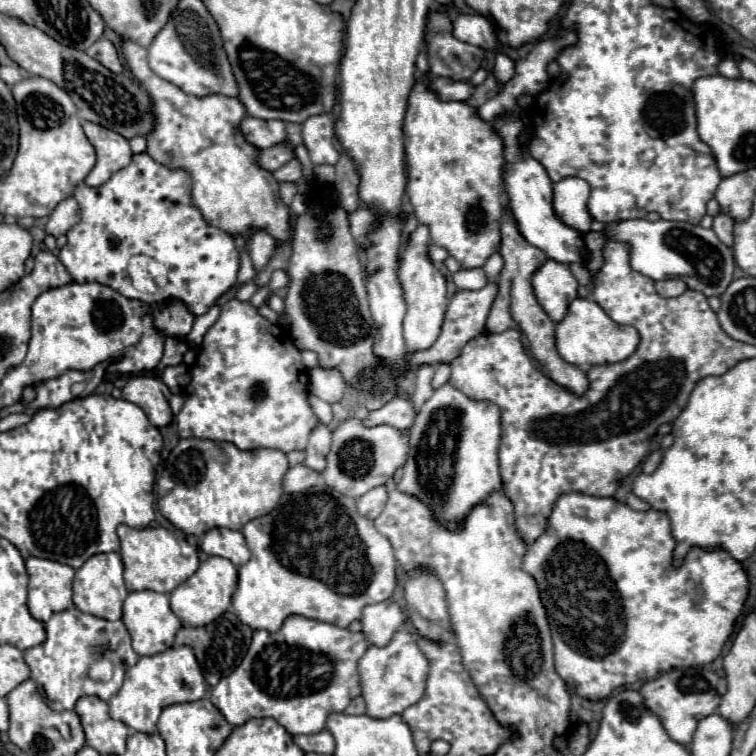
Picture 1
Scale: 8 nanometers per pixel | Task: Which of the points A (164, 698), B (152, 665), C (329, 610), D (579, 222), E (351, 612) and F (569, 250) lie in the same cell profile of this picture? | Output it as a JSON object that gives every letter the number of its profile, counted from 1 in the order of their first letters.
{"A":1,"B":1,"C":2,"D":3,"E":2,"F":4}

